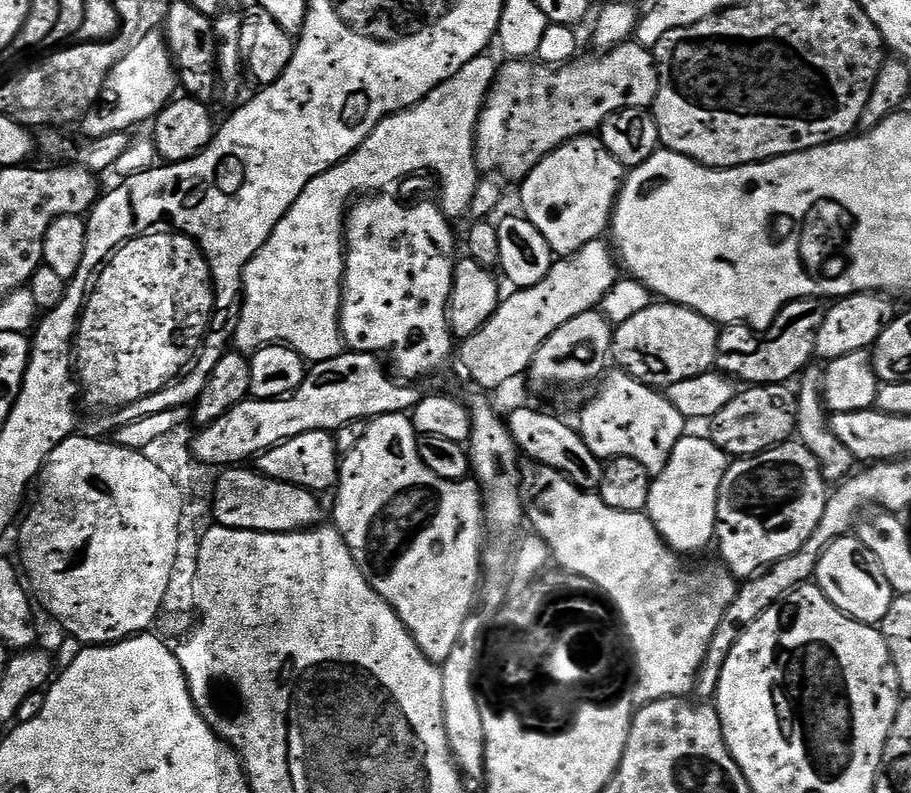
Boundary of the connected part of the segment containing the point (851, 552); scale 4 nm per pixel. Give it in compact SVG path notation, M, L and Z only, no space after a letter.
M856 534L838 538L829 548L824 549L816 563L814 583L822 590L822 594L826 594L826 598L830 598L839 612L844 612L851 620L863 624L883 625L886 610L890 610L894 599L892 587L890 582L886 582L886 573L882 571L878 558L866 550Z

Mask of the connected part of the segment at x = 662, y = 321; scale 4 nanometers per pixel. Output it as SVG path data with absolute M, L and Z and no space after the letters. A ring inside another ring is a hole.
M653 302L635 318L615 325L611 359L619 371L629 372L657 390L666 390L674 382L686 382L686 378L713 371L720 334L721 329L713 321L694 310L680 304Z

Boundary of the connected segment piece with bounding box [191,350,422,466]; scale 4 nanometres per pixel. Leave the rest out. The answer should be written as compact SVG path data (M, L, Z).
M344 350L328 361L313 363L304 381L288 396L278 400L247 399L234 406L213 424L205 424L193 435L192 453L202 463L240 466L283 440L307 432L335 433L351 420L369 421L382 414L411 413L422 392L412 382L401 382L380 365L381 357L371 352Z

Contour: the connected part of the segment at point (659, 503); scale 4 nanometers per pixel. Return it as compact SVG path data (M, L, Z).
M685 434L674 446L674 454L670 454L670 462L666 462L666 470L658 474L652 481L650 498L646 514L654 522L660 537L675 551L681 554L700 554L704 547L713 543L716 535L716 503L718 490L722 486L722 478L726 474L730 458L707 435L692 436Z

